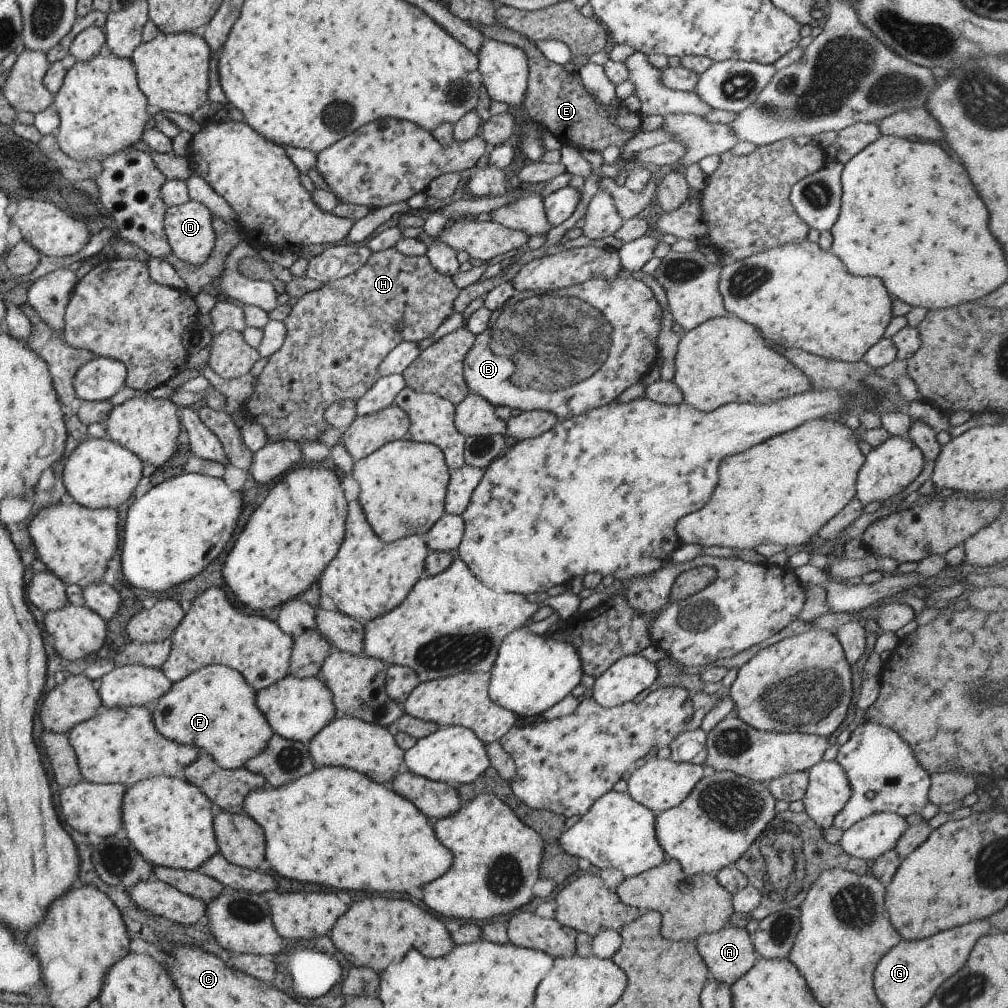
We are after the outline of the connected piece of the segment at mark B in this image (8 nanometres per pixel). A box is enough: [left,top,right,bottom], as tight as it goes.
[461,278,662,422]

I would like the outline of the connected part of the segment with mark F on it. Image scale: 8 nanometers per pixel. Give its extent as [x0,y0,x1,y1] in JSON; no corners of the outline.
[149,664,274,768]

